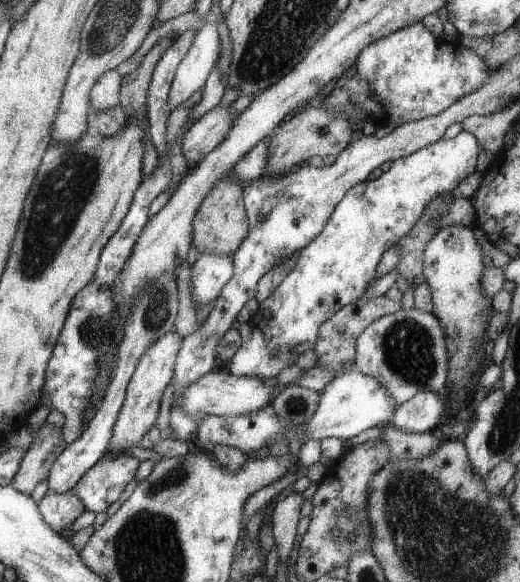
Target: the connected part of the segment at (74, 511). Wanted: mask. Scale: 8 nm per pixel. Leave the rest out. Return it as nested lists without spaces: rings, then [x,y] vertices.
[[[48,491],[39,503],[41,515],[57,531],[70,528],[75,519],[86,511],[83,501],[71,492],[59,495]]]

